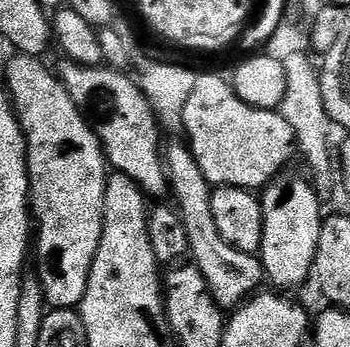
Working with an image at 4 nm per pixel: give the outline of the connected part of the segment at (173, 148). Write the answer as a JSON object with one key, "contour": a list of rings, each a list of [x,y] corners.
{"contour":[[[185,140],[174,141],[165,146],[164,160],[166,175],[172,186],[173,204],[184,219],[184,231],[188,231],[190,244],[189,256],[192,263],[204,275],[208,283],[208,291],[212,291],[212,299],[223,311],[233,311],[250,300],[264,285],[262,261],[258,255],[245,253],[220,235],[216,228],[216,219],[212,215],[212,186],[210,180],[200,171],[200,163],[196,163],[194,153]]]}

